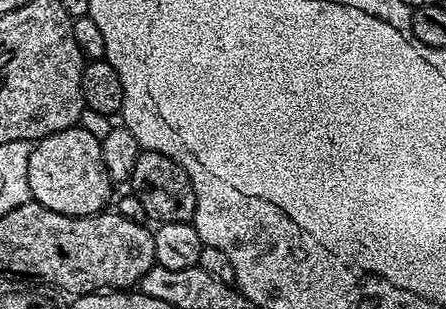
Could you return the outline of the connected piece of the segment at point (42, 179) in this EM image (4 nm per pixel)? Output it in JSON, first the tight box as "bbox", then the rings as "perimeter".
{"bbox":[28,125,112,218],"perimeter":[[[81,125],[37,139],[28,156],[28,188],[33,201],[64,216],[83,218],[103,213],[112,183],[104,168],[100,139],[83,130]]]}

